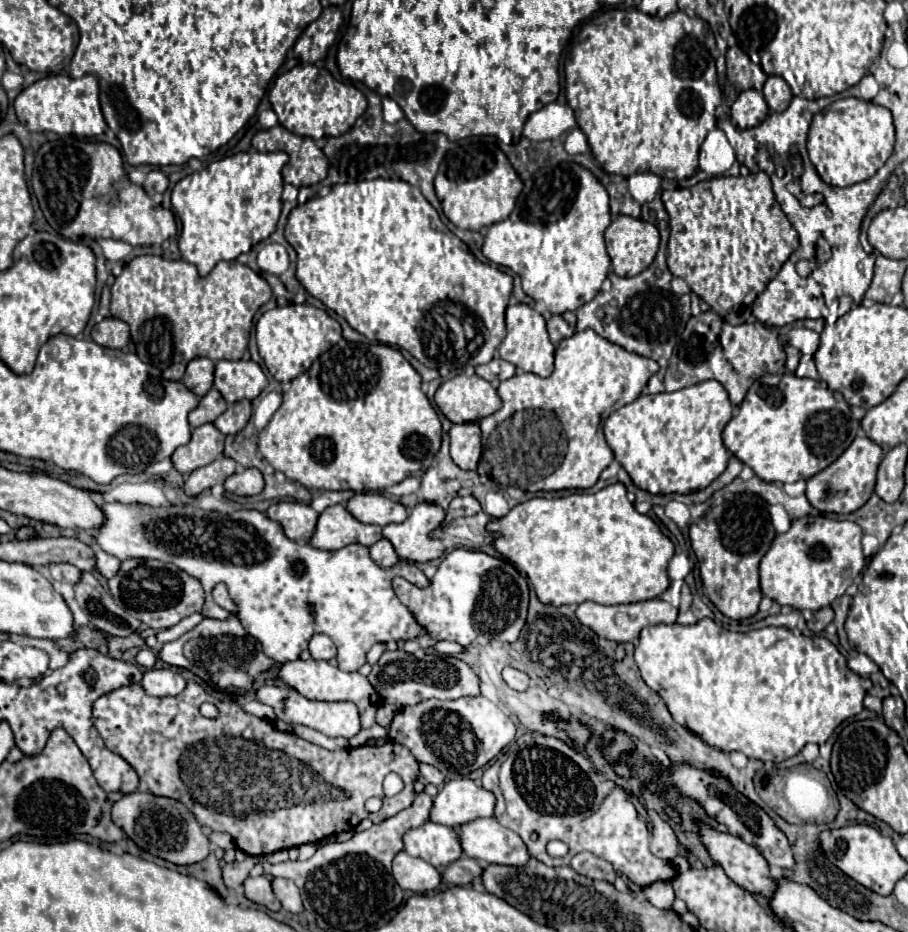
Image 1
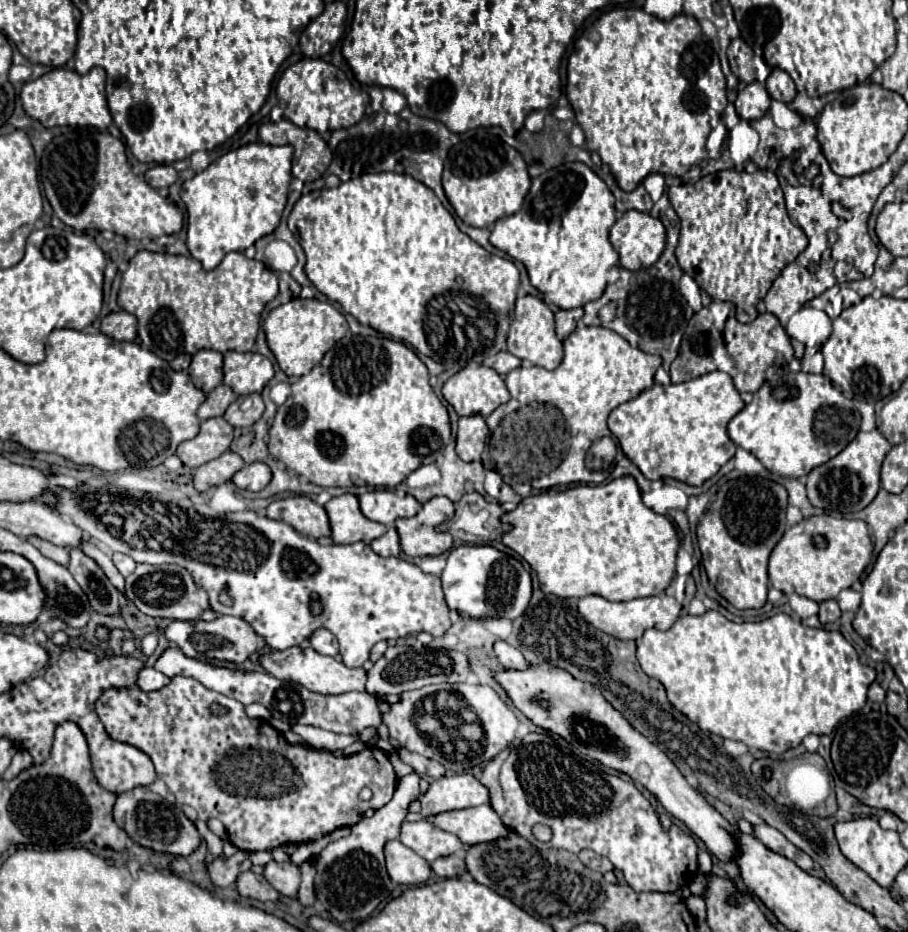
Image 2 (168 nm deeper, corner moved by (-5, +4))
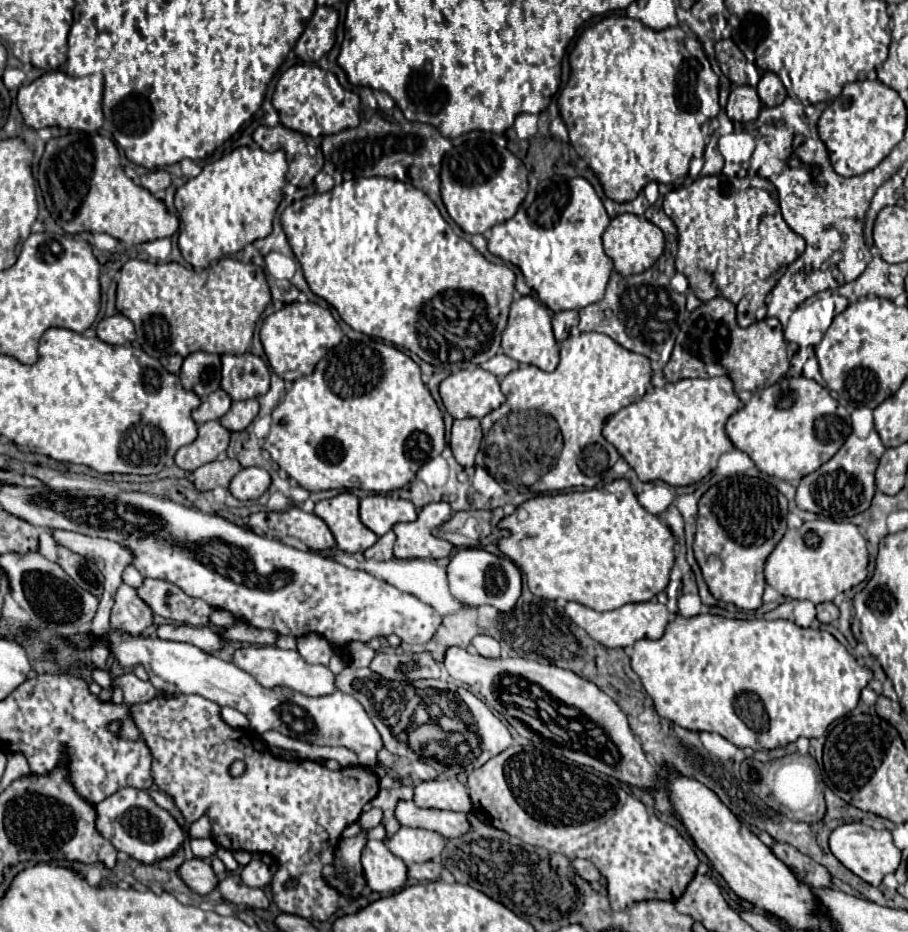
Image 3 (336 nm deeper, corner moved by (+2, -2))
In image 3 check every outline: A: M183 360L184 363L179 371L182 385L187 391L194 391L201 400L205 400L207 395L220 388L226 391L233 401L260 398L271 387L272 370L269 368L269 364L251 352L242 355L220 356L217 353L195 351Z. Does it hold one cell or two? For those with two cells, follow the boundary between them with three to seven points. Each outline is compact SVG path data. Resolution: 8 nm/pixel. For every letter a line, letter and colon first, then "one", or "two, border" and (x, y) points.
A: two, border (221, 356), (220, 372), (221, 387)

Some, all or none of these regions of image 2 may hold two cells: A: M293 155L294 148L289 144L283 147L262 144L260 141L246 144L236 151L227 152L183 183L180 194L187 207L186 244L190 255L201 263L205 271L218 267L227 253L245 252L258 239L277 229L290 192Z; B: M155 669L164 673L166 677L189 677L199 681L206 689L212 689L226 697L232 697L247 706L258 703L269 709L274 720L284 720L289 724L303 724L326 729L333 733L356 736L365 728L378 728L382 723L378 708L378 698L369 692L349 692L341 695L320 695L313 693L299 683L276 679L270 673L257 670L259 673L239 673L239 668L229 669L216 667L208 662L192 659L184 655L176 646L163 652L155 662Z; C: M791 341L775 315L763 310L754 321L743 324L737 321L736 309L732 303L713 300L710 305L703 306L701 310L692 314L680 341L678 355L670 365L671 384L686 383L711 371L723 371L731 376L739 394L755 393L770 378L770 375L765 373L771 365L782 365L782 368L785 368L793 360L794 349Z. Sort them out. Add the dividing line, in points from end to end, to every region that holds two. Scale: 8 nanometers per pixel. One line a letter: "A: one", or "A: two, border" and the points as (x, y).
A: one
B: one
C: one

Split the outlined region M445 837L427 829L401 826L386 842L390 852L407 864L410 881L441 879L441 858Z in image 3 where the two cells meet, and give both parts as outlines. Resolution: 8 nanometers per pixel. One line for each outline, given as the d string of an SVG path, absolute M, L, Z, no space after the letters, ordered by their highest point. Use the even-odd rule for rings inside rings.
M401 826L386 842L390 852L406 864L440 860L445 837L427 829Z
M433 860L425 863L410 863L407 864L407 868L408 878L417 883L440 880L443 866L441 861Z

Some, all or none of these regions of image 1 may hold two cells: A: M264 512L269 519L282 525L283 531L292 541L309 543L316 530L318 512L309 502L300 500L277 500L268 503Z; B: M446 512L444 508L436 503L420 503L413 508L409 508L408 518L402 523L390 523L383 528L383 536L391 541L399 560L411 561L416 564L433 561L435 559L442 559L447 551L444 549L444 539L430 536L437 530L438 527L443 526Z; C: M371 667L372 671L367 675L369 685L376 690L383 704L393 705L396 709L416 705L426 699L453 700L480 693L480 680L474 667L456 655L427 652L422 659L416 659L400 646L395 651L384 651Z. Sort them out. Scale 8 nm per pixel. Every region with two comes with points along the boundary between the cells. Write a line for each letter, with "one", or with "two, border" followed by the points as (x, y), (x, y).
A: one
B: one
C: one

